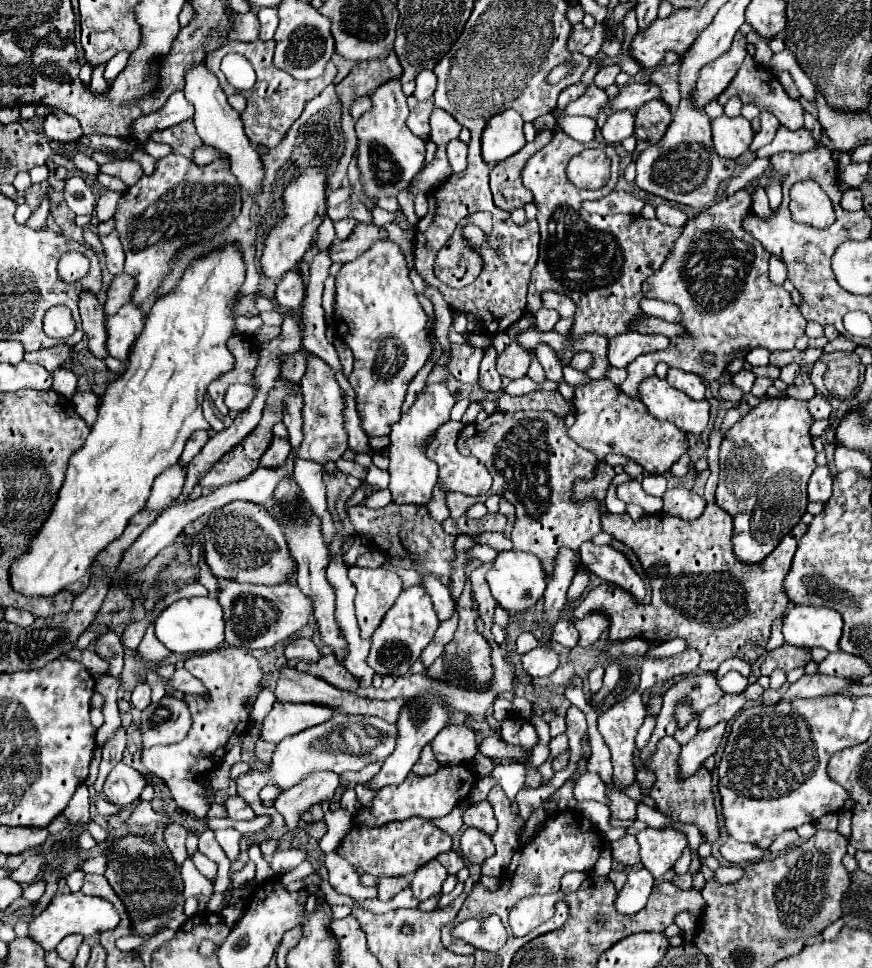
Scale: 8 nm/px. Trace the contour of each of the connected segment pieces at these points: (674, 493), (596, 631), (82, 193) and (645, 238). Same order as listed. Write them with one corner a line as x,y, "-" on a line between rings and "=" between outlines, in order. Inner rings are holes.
684,486
666,490
662,500
664,500
664,512
684,520
698,518
706,506
706,500
702,496
698,496
694,490
688,490
=
590,614
590,616
582,618
582,620
574,620
574,626
576,626
578,634
580,634
578,646
594,644
600,638
600,634
608,628
606,622
608,622
608,618
600,616
600,614
=
72,174
70,178
66,178
64,198
66,198
68,208
74,214
92,214
96,206
96,198
80,174
=
556,124
552,128
554,136
548,146
536,152
524,172
522,180
534,194
534,204
538,208
540,224
540,258
532,270
532,280
528,288
528,310
536,312
540,308
540,294
544,290
554,290
570,296
576,304
574,328
570,336
578,338
586,332
598,332
606,338
624,334
636,316
642,314
638,302
642,300
642,282
652,276
662,262
668,258
672,242
680,236
680,228
666,226
657,218
624,216
624,214
601,216
599,214
580,214
584,200
594,200
606,196
614,190
618,180
618,154
616,150
600,140
580,144
572,140
-
584,148
600,148
612,160
610,180
600,190
582,190
570,184
566,178
566,166
572,156

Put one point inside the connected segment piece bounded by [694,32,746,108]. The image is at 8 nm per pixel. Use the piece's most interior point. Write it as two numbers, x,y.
713,79

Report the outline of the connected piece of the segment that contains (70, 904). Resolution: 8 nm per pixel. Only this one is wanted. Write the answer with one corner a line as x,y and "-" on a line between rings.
68,892
68,894
54,894
52,902
38,914
32,916
28,926
28,938
44,948
44,952
50,952
58,946
58,942
68,934
82,934
92,936
100,934
102,930
112,930
120,922
118,912
114,906
106,900
86,896
82,892

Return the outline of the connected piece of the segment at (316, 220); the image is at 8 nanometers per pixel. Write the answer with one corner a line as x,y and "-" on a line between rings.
308,168
300,178
296,178
284,190
284,208
286,208
286,218
278,222
276,228
270,230
262,254
262,270
272,280
280,280
288,270
294,270
296,262
314,242
314,232
318,230
326,214
326,170

